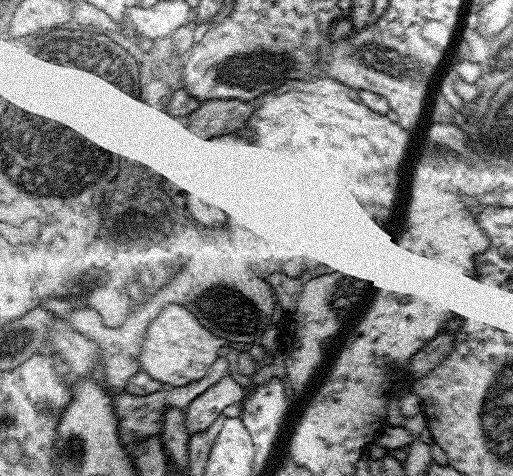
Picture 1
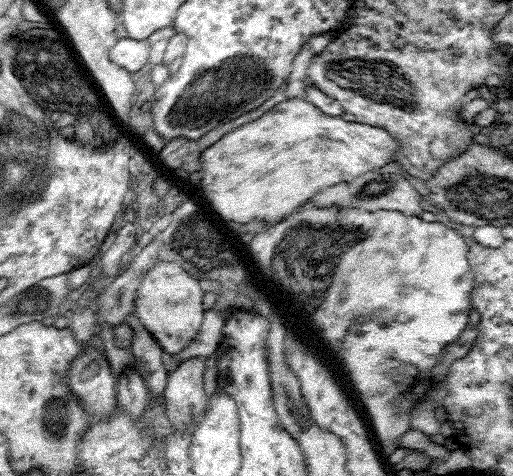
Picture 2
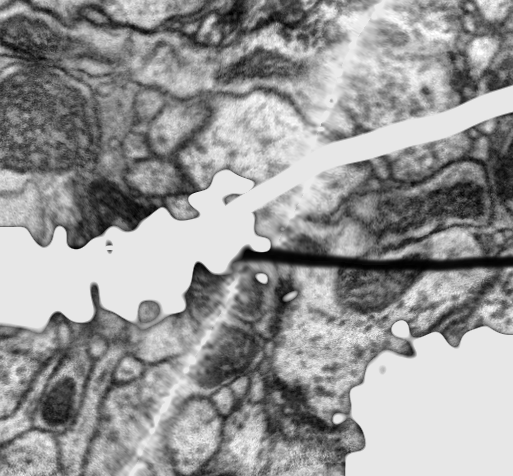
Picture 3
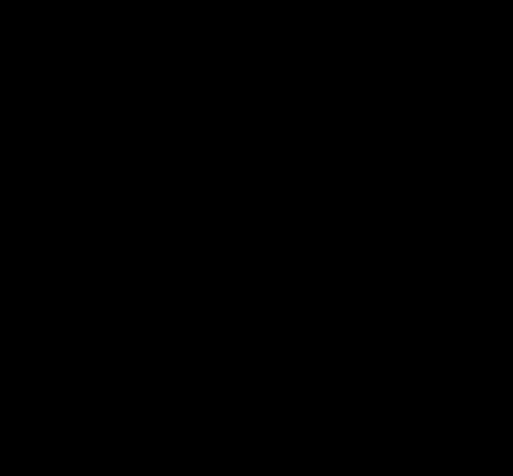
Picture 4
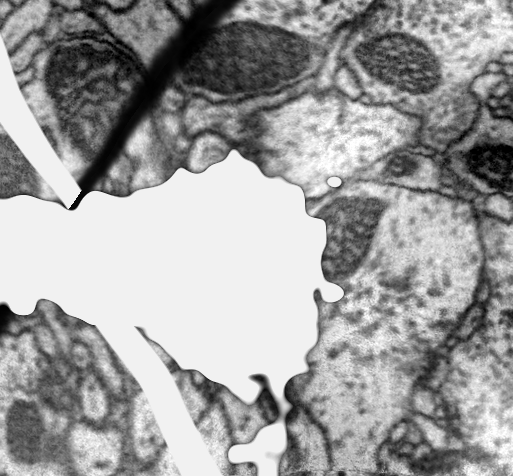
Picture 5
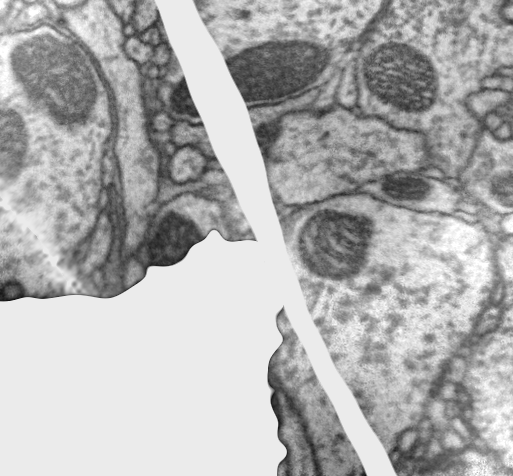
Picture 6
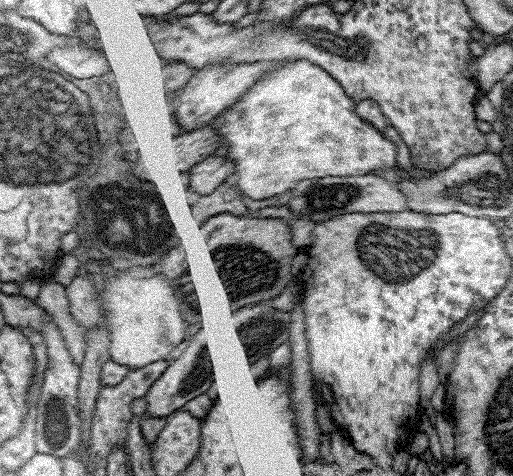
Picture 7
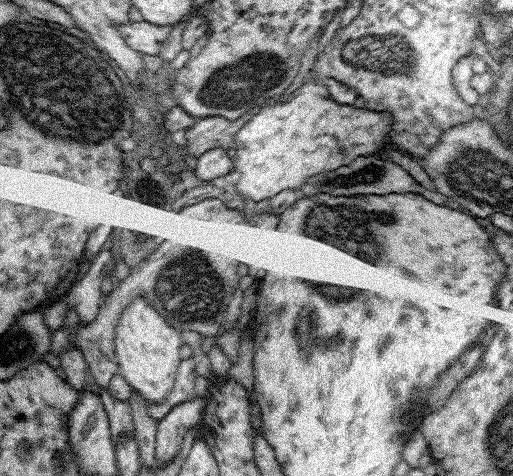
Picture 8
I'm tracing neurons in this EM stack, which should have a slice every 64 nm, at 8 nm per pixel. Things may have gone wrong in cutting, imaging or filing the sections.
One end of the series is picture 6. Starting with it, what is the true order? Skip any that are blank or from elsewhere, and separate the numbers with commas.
6, 5, 2, 8, 1, 7, 3

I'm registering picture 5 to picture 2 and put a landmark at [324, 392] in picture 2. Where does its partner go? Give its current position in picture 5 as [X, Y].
[303, 384]

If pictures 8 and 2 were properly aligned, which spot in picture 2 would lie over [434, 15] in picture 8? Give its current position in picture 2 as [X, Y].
[428, 52]

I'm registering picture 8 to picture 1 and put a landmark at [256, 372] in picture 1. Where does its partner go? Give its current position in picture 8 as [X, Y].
[221, 380]

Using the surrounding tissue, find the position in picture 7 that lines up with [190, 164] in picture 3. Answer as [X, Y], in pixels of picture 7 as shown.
[220, 127]

